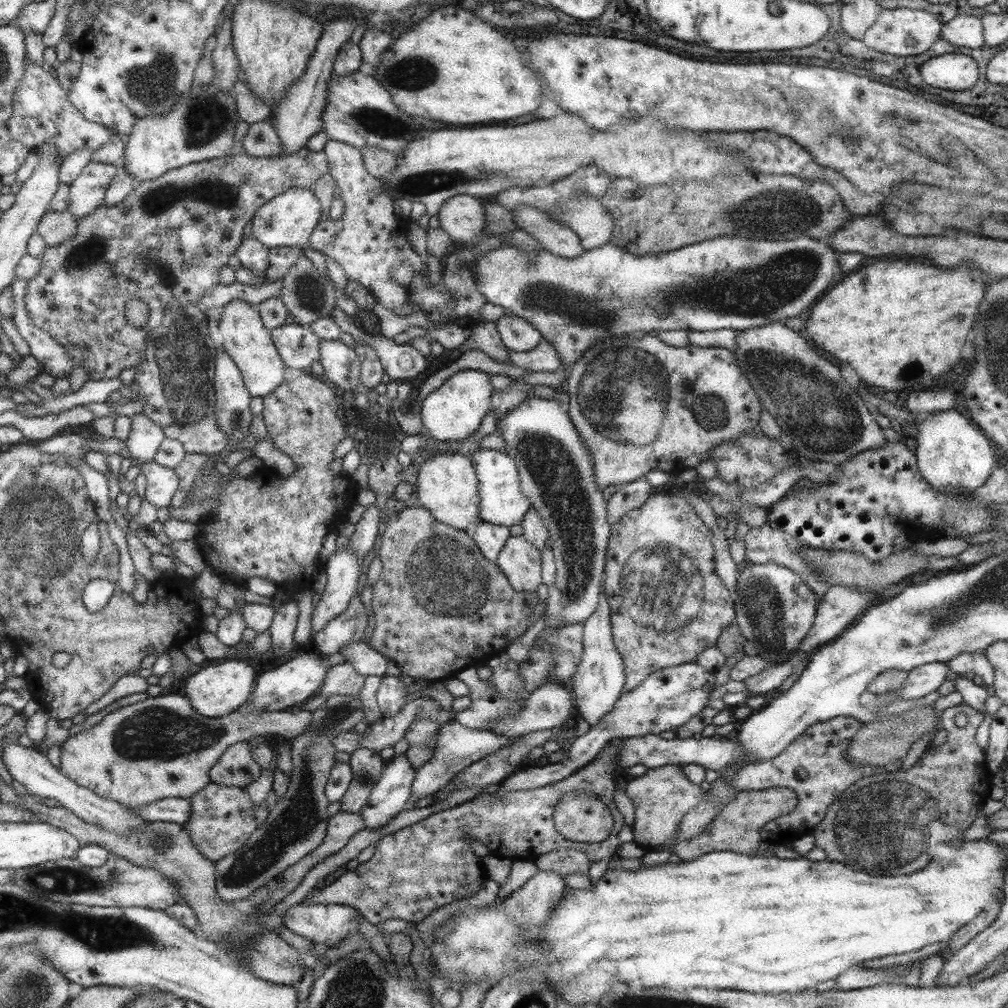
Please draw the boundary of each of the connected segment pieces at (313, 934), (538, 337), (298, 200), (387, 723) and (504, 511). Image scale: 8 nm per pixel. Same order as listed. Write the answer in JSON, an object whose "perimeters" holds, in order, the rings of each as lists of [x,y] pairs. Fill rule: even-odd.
{"perimeters":[[[[343,904],[292,905],[283,914],[283,926],[290,932],[303,936],[316,946],[334,947],[337,940],[358,932],[359,912]]],[[[506,315],[496,321],[502,342],[514,352],[528,352],[544,338],[529,321],[516,315]]],[[[294,188],[270,199],[268,203],[256,212],[251,220],[252,235],[268,248],[282,246],[299,246],[304,248],[304,255],[315,264],[322,276],[328,277],[325,267],[326,256],[321,252],[315,251],[309,241],[312,230],[317,228],[316,224],[318,224],[320,216],[322,216],[320,200],[314,196],[314,190]]],[[[420,696],[406,703],[396,715],[370,725],[364,732],[365,737],[361,742],[361,747],[381,751],[383,748],[395,745],[405,736],[408,727],[417,718],[417,710],[424,699],[424,696]]],[[[478,448],[472,454],[472,460],[479,479],[482,522],[508,528],[521,525],[524,514],[532,507],[532,501],[522,491],[520,469],[513,457],[504,451]]]]}

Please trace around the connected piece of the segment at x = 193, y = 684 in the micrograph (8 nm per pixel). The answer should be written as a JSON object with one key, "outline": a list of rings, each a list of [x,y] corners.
{"outline":[[[236,659],[206,666],[196,674],[190,675],[184,686],[184,694],[191,701],[198,714],[210,718],[218,718],[233,713],[238,706],[242,706],[254,692],[254,668],[246,662],[236,662]]]}

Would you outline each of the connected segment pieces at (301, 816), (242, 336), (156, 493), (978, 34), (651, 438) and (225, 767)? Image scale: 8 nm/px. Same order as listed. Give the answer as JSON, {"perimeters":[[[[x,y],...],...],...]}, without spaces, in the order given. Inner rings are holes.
{"perimeters":[[[[335,694],[328,697],[312,715],[312,727],[292,741],[293,765],[288,790],[268,811],[268,819],[250,835],[245,846],[223,856],[216,863],[215,889],[219,897],[229,903],[250,898],[257,888],[272,882],[287,867],[310,854],[326,836],[329,821],[327,808],[331,803],[326,798],[325,788],[336,763],[334,754],[337,751],[333,740],[364,721],[364,706],[359,695]]],[[[234,299],[224,307],[224,312],[219,320],[220,333],[222,334],[223,350],[229,353],[241,369],[245,384],[253,396],[272,394],[284,379],[285,361],[281,359],[276,345],[273,343],[271,330],[265,328],[264,321],[257,306],[245,300]]],[[[153,460],[150,463],[145,462],[139,468],[140,472],[146,476],[145,500],[157,508],[170,506],[180,486],[175,469],[158,464]]],[[[959,14],[949,23],[944,23],[941,39],[953,46],[983,48],[985,47],[983,21],[976,15]]],[[[655,333],[598,339],[570,367],[567,393],[570,396],[567,411],[593,454],[597,483],[602,488],[634,482],[650,470],[672,474],[696,467],[709,460],[713,448],[756,429],[764,407],[733,351],[694,345],[674,348],[664,344]]],[[[247,741],[233,744],[210,770],[211,782],[222,786],[248,786],[261,775],[261,766],[253,759]]]]}

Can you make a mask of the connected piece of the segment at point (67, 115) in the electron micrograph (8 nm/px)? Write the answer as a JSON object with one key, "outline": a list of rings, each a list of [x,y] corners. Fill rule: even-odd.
{"outline":[[[29,60],[25,82],[18,88],[16,97],[16,114],[9,122],[10,130],[13,130],[16,140],[22,141],[33,151],[44,143],[56,143],[62,149],[63,156],[67,157],[84,149],[96,151],[106,142],[111,142],[115,135],[127,141],[127,136],[108,129],[106,125],[86,119],[86,116],[70,99],[69,92],[62,87],[61,81],[54,78],[48,68],[42,68],[40,64],[32,60]]]}

